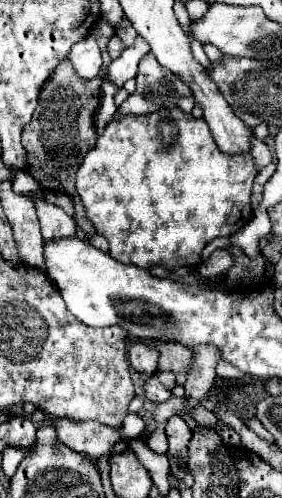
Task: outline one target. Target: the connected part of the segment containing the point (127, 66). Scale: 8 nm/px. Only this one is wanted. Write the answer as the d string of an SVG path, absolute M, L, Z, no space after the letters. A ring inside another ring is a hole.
M137 36L135 44L129 46L117 60L113 60L107 68L107 80L111 80L111 84L115 84L117 88L121 88L129 78L135 78L137 74L137 64L139 60L149 54L151 48L147 46L147 42L143 42L143 38Z

